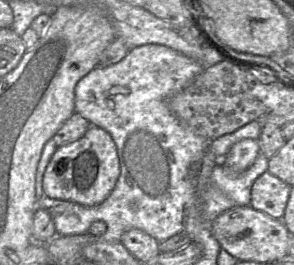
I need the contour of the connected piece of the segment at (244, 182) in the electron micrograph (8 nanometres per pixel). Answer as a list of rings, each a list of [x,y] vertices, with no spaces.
[[[260,151],[255,162],[243,172],[235,172],[221,160],[212,172],[212,181],[236,204],[248,206],[251,202],[251,189],[255,180],[268,171],[268,158]]]

